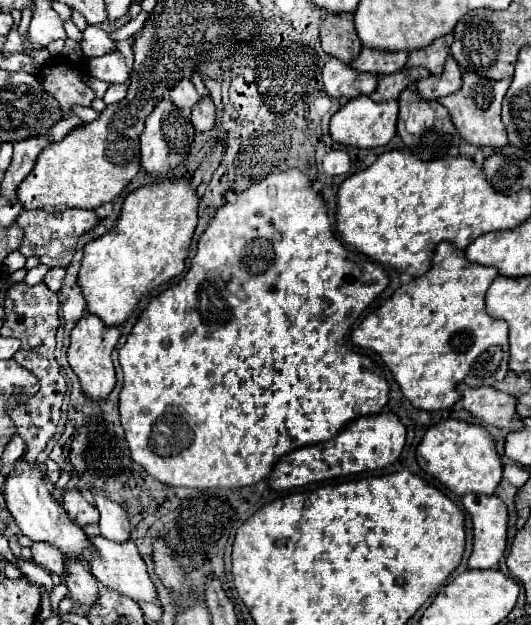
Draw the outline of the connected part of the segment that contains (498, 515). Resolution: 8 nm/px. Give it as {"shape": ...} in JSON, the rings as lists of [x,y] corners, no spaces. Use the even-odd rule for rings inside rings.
{"shape":[[[468,493],[462,497],[464,509],[472,517],[474,547],[468,569],[492,569],[506,551],[506,505],[496,495]]]}

